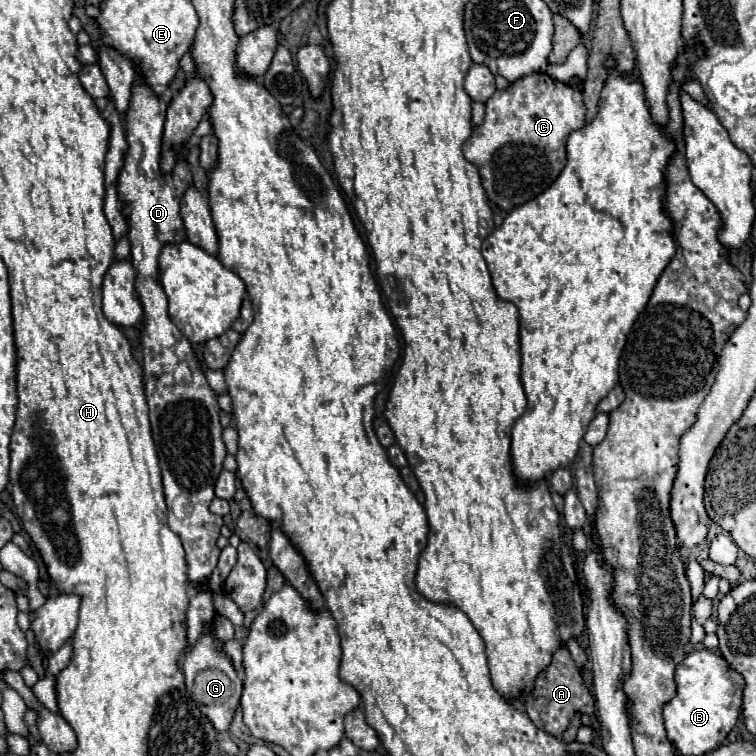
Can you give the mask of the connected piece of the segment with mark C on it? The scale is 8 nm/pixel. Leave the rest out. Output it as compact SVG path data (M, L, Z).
M536 72L512 82L506 90L496 90L486 102L486 116L480 126L476 126L470 138L464 142L464 158L472 162L482 178L482 186L496 206L502 210L512 210L540 192L544 192L562 172L566 164L566 136L584 126L586 106L582 92L564 82L550 78L544 72Z

